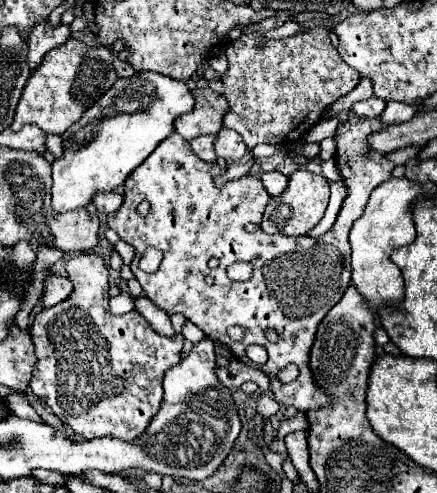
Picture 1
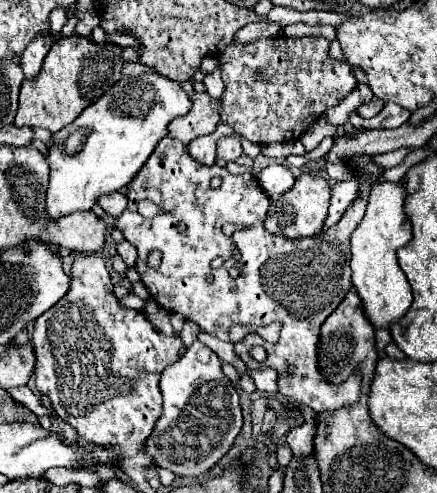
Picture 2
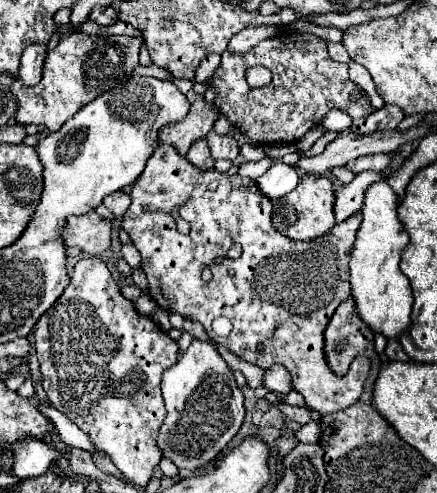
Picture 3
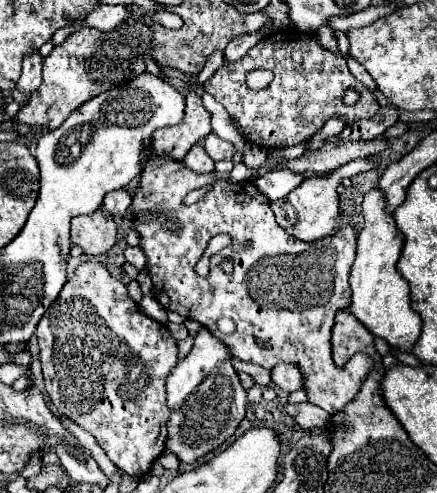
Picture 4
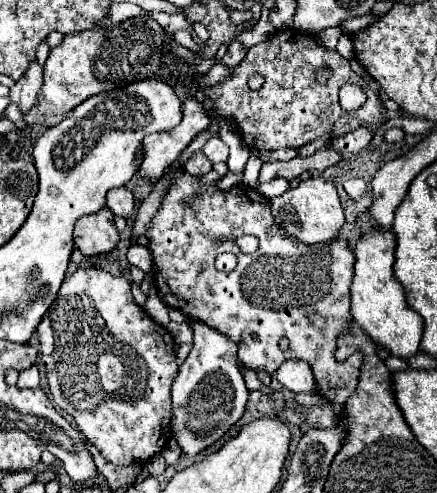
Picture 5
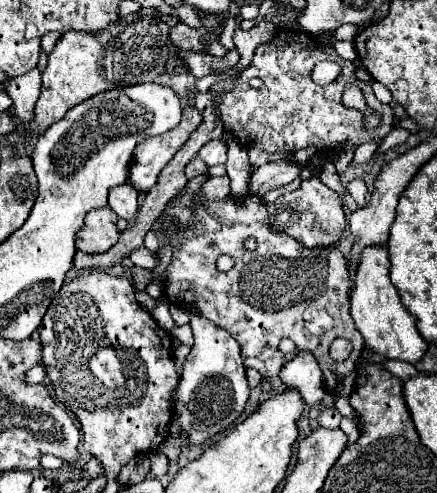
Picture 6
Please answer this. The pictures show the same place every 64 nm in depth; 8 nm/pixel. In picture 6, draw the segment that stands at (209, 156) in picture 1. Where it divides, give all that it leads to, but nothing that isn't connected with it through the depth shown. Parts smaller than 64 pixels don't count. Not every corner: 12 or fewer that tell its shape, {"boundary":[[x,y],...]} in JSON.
{"boundary":[[194,158],[186,166],[186,178],[192,180],[208,172],[208,166]]}

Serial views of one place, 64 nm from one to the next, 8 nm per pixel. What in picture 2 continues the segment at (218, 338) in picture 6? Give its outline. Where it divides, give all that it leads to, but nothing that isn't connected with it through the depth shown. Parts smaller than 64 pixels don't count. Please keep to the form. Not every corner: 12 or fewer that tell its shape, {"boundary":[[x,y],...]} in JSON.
{"boundary":[[194,342],[160,378],[156,466],[202,476],[242,428],[222,360]]}

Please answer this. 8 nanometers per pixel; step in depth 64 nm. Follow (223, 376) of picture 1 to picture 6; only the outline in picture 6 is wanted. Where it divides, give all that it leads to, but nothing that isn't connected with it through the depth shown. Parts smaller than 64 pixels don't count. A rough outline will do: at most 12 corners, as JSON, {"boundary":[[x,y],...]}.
{"boundary":[[312,352],[296,354],[280,372],[310,408],[326,396],[322,370]]}

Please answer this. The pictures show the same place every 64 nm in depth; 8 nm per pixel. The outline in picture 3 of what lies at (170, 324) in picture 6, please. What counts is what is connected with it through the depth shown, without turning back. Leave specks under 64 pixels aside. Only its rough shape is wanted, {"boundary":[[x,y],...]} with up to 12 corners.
{"boundary":[[150,294],[134,302],[142,314],[152,316],[158,308]]}

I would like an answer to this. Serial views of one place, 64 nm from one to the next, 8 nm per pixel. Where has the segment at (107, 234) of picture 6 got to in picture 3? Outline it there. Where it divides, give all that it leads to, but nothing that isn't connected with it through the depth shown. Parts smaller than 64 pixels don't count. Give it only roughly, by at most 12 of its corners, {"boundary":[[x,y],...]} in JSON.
{"boundary":[[94,210],[70,216],[64,242],[90,256],[112,244],[112,222]]}

